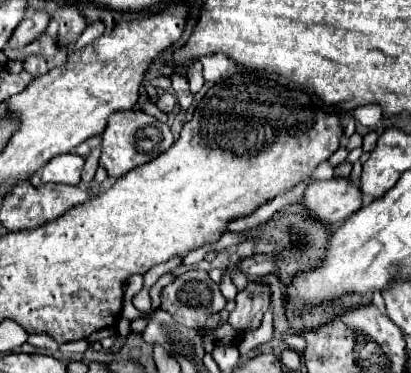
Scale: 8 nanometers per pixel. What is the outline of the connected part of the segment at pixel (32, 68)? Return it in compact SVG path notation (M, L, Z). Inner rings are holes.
M27 57L25 63L23 63L23 67L25 67L25 71L27 71L29 75L33 75L35 79L41 77L41 75L45 75L45 73L49 71L47 61L43 61L41 57Z

